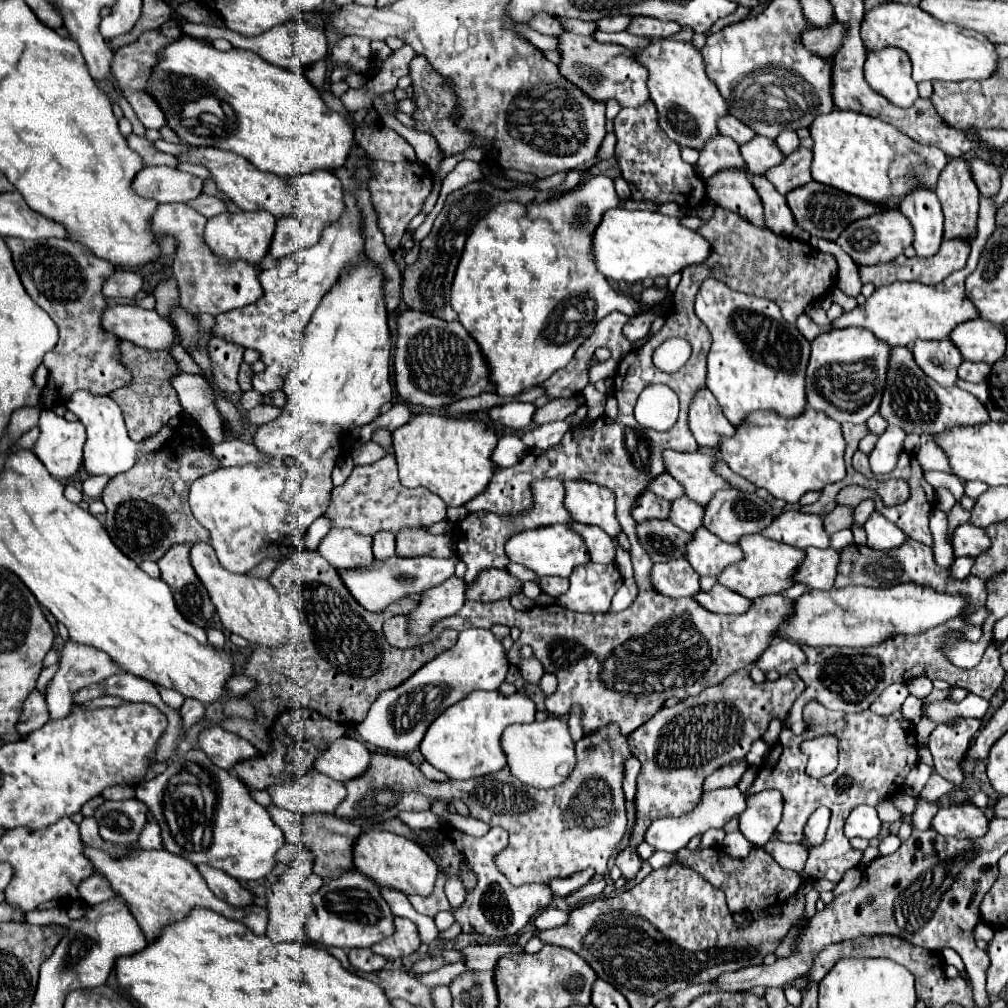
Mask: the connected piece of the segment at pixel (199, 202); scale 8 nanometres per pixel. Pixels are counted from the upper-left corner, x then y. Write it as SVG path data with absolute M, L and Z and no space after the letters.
M199 195L197 199L187 201L187 205L193 207L195 211L199 211L199 213L205 215L205 217L215 217L215 215L227 211L227 207L225 207L225 203L223 203L221 199L209 197L209 195Z

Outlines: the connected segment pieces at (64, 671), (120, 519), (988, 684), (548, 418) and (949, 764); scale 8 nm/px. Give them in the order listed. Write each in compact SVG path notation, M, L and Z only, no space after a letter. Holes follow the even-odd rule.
M67 641L63 651L61 651L61 661L59 661L59 671L57 675L47 683L47 705L51 707L51 717L57 719L57 717L63 717L67 715L67 711L71 709L71 703L73 703L73 695L83 689L83 687L89 687L93 683L101 683L113 675L119 675L119 673L125 673L123 669L119 669L119 665L115 665L113 659L109 659L109 655L105 655L103 651L95 649L95 647L89 647L89 645L81 645L81 643L75 643L75 641Z
M185 417L183 423L175 427L169 445L141 453L135 467L107 483L101 499L107 505L107 533L111 541L135 563L145 559L157 561L175 543L209 541L209 531L195 521L187 503L191 483L197 477L219 469L219 461L211 455L205 441L207 439L195 419Z
M955 617L949 623L927 629L919 635L893 635L875 647L857 647L857 649L849 649L849 647L817 647L817 649L803 647L803 651L807 653L807 663L803 663L797 669L797 673L805 683L805 691L793 703L791 711L785 717L783 727L791 729L793 733L803 733L803 729L805 729L803 705L809 699L817 699L819 703L823 703L827 709L833 709L833 711L857 713L857 711L869 709L869 705L891 683L895 683L895 681L909 683L911 679L919 677L919 675L925 675L929 679L943 679L955 687L965 687L971 693L981 695L983 699L991 699L995 695L997 687L1001 685L1003 677L1005 677L1005 669L1001 667L1001 661L999 661L1001 653L999 653L995 641L991 641L987 645L983 659L979 661L977 667L959 669L959 667L951 665L937 651L937 645L941 643L941 635L949 629L963 631L969 637L969 641L979 641L983 635L981 625L971 625L965 617Z
M579 397L553 399L553 401L549 401L545 407L539 407L539 411L535 411L535 425L561 421L561 419L565 419L565 417L573 415L579 407L581 407Z
M959 719L955 727L937 725L935 731L928 738L927 747L933 757L935 771L957 786L962 784L961 759L965 757L969 743L973 739L971 733L977 733L981 726L981 719ZM958 769L958 784L956 771Z

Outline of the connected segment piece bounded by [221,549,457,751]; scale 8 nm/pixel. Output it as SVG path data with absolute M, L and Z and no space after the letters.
M295 551L277 565L269 581L281 597L283 615L287 617L291 631L297 633L297 653L287 653L287 643L279 647L257 643L243 667L243 675L257 683L243 699L257 713L253 719L231 717L221 723L223 729L247 739L261 751L263 743L267 743L271 723L285 707L309 707L337 723L361 723L381 691L397 687L427 661L457 643L457 631L447 629L435 643L405 651L391 647L383 637L381 625L387 617L399 615L399 601L379 613L367 611L355 601L339 579L339 573L317 551Z

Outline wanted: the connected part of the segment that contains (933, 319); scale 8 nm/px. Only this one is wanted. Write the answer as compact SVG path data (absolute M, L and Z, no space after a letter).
M981 199L979 209L979 223L977 223L977 237L971 245L971 255L967 259L967 265L953 275L949 275L939 285L923 285L923 283L891 283L885 287L875 289L875 293L865 301L865 305L859 305L857 309L843 313L841 317L831 321L831 327L863 327L869 329L879 341L893 345L913 345L917 339L947 339L951 329L967 319L977 317L977 309L971 305L971 301L965 299L965 277L975 271L979 257L983 253L983 247L987 239L995 231L995 207L991 207L991 199Z

